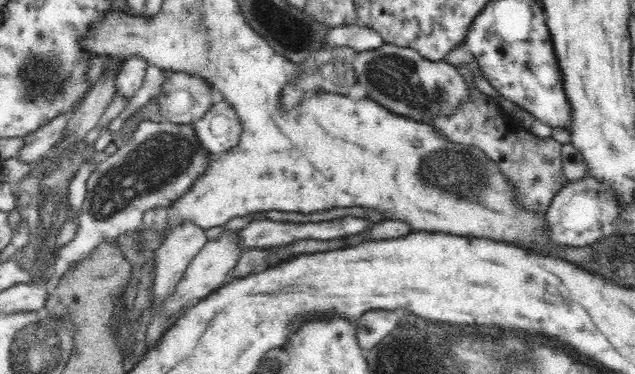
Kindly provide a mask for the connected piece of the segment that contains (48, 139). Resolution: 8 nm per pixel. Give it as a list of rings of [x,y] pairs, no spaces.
[[[61,114],[39,127],[37,131],[31,131],[25,136],[23,149],[17,152],[17,157],[29,164],[40,161],[63,138],[67,122],[69,114]]]

